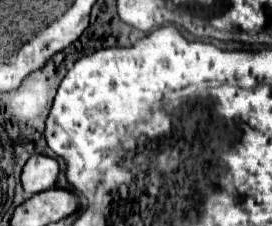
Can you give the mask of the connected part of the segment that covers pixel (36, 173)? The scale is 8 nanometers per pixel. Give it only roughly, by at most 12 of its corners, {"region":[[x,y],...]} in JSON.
{"region":[[31,156],[21,172],[27,194],[55,186],[57,160]]}

